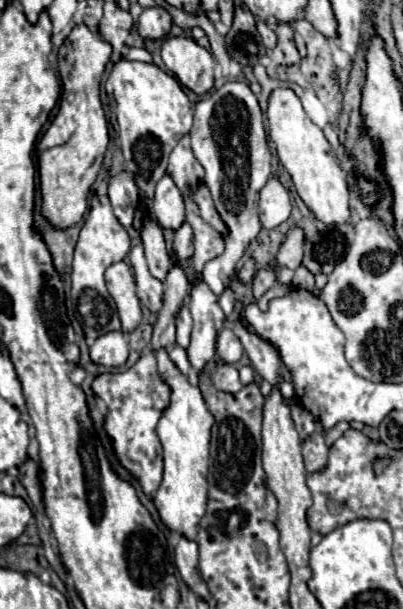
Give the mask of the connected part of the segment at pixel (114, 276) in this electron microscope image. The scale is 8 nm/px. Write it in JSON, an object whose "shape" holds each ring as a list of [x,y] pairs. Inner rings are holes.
{"shape":[[[116,262],[106,270],[106,286],[118,306],[122,330],[134,330],[140,324],[142,310],[136,296],[136,280],[128,262]]]}

